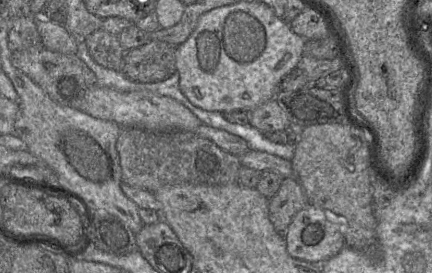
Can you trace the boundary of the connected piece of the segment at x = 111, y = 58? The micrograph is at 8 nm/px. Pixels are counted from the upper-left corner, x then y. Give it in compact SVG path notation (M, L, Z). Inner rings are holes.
M101 28L91 33L85 43L91 56L98 64L109 69L122 71L126 51L120 44L118 36Z

